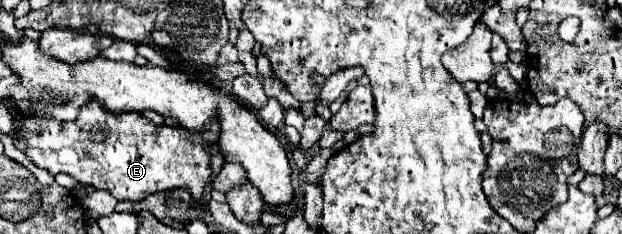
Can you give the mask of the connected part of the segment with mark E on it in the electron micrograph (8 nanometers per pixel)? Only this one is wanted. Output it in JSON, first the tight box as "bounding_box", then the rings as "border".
{"bounding_box":[17,99,217,203],"border":[[[95,99],[87,103],[79,117],[71,123],[59,123],[55,119],[47,119],[41,115],[29,115],[21,117],[23,131],[19,131],[21,141],[17,147],[33,161],[37,167],[47,169],[51,175],[67,173],[73,179],[95,187],[95,189],[107,189],[115,199],[119,201],[143,201],[147,195],[157,191],[171,191],[171,189],[185,189],[191,193],[191,197],[201,203],[205,195],[205,185],[209,181],[211,169],[209,159],[211,155],[205,151],[207,145],[213,145],[217,141],[217,123],[209,125],[209,131],[201,133],[189,133],[183,127],[169,127],[169,125],[155,125],[141,113],[113,113],[103,109]]]}

